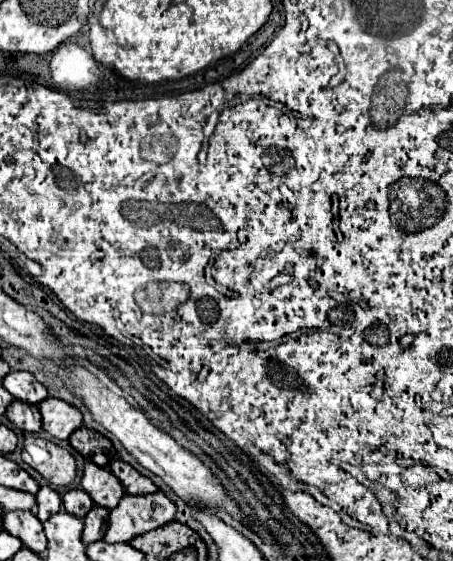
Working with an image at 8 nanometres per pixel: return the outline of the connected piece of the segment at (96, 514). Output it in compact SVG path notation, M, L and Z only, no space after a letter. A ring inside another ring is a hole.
M92 507L88 515L84 517L84 531L82 531L82 543L90 545L94 541L100 541L104 535L104 527L108 523L108 509L102 507Z

